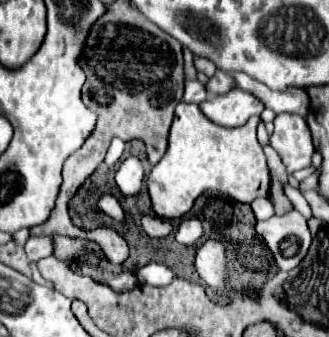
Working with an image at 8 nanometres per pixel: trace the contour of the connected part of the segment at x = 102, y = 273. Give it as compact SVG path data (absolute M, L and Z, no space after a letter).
M54 237L52 255L58 261L66 261L74 273L88 275L100 283L110 281L110 287L116 291L126 291L128 283L134 283L134 281L130 281L128 275L122 275L124 271L120 267L114 269L108 263L104 253L92 241L72 239L72 237Z

